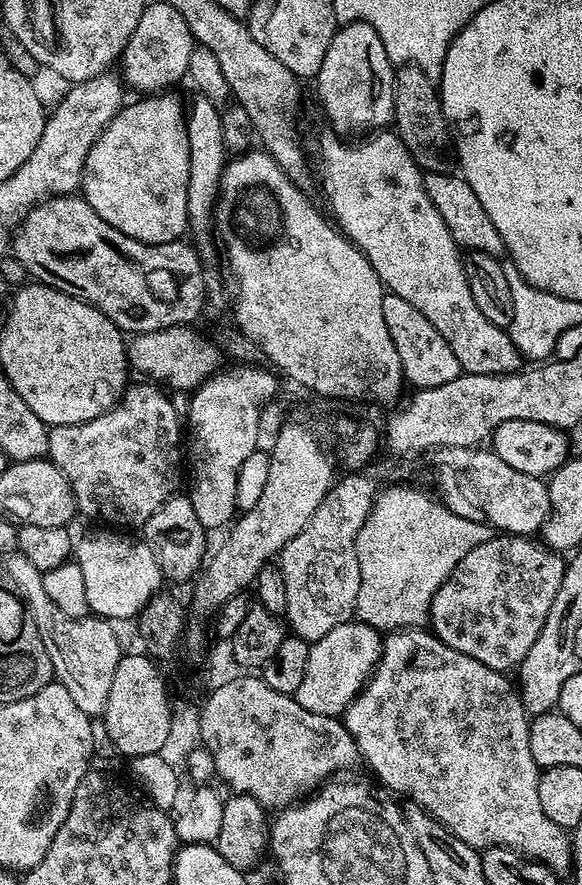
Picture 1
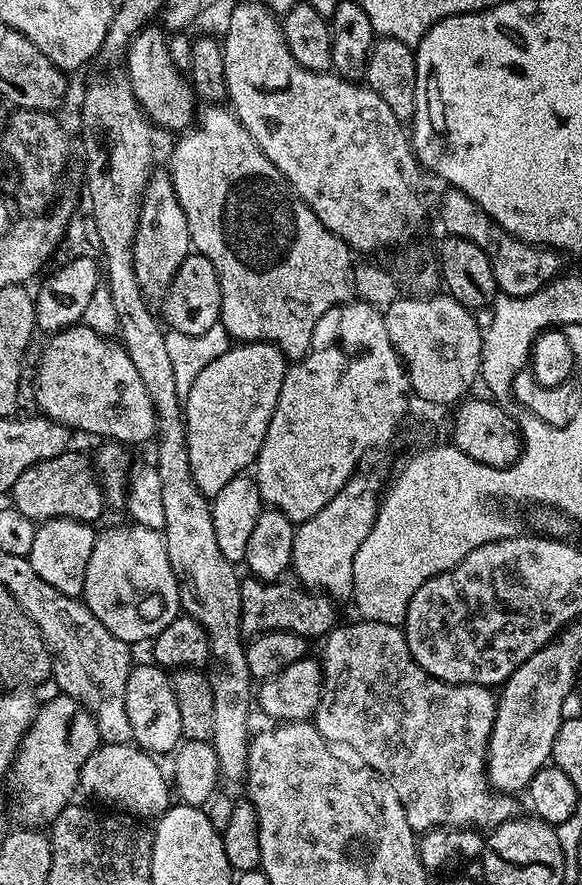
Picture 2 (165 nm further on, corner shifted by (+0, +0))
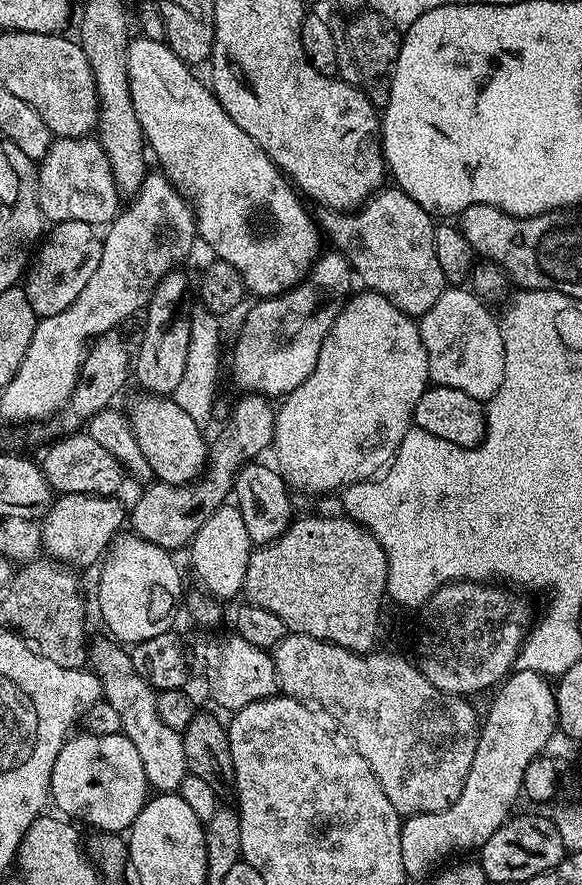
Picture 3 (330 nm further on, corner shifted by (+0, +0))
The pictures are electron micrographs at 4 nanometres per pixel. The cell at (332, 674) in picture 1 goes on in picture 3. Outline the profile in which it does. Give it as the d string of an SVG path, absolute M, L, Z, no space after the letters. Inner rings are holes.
M229 634L220 645L208 644L204 648L204 672L208 675L208 688L212 691L212 696L216 699L216 704L220 708L228 708L229 713L238 711L242 706L250 706L259 700L265 700L277 695L278 681L276 679L276 667L272 661L271 651L250 646L246 638Z

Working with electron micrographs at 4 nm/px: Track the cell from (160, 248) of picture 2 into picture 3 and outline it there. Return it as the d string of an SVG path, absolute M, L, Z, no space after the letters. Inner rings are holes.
M177 270L166 274L166 278L162 278L162 282L157 288L152 292L152 299L148 301L148 306L146 309L146 317L148 316L148 321L144 324L144 337L140 340L140 353L137 351L134 356L134 380L141 384L143 391L145 393L154 396L167 396L171 397L178 390L178 382L182 382L182 374L186 371L186 350L190 350L190 322L192 321L190 315L190 307L188 308L188 276L184 273L184 270Z

